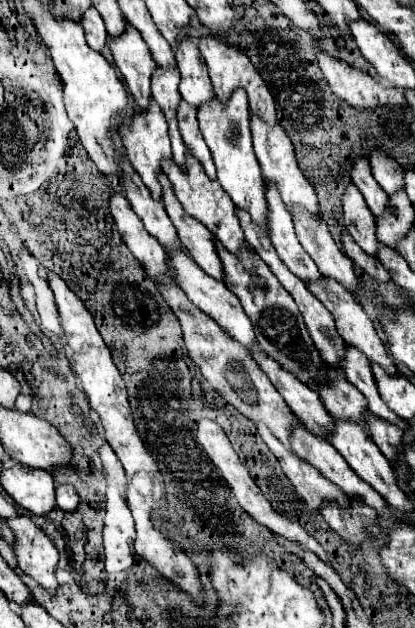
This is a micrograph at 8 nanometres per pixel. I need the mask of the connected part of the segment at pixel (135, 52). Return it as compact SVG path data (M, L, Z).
M128 24L126 36L122 36L122 40L108 38L108 44L136 104L140 110L146 110L150 106L150 78L158 68L146 42L142 40L140 32Z

